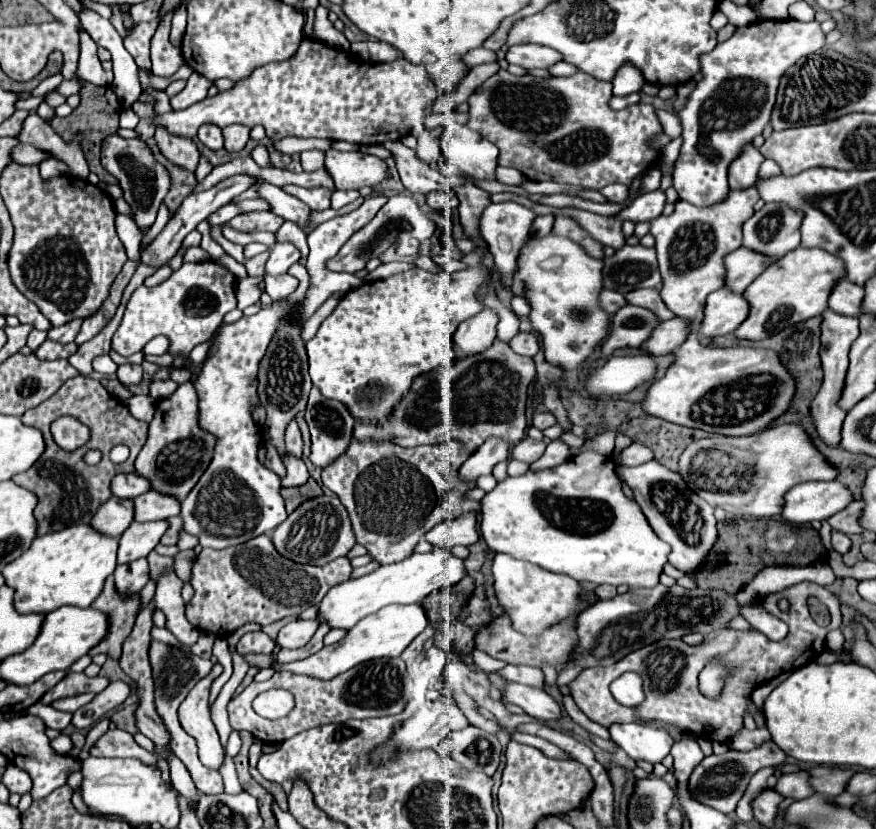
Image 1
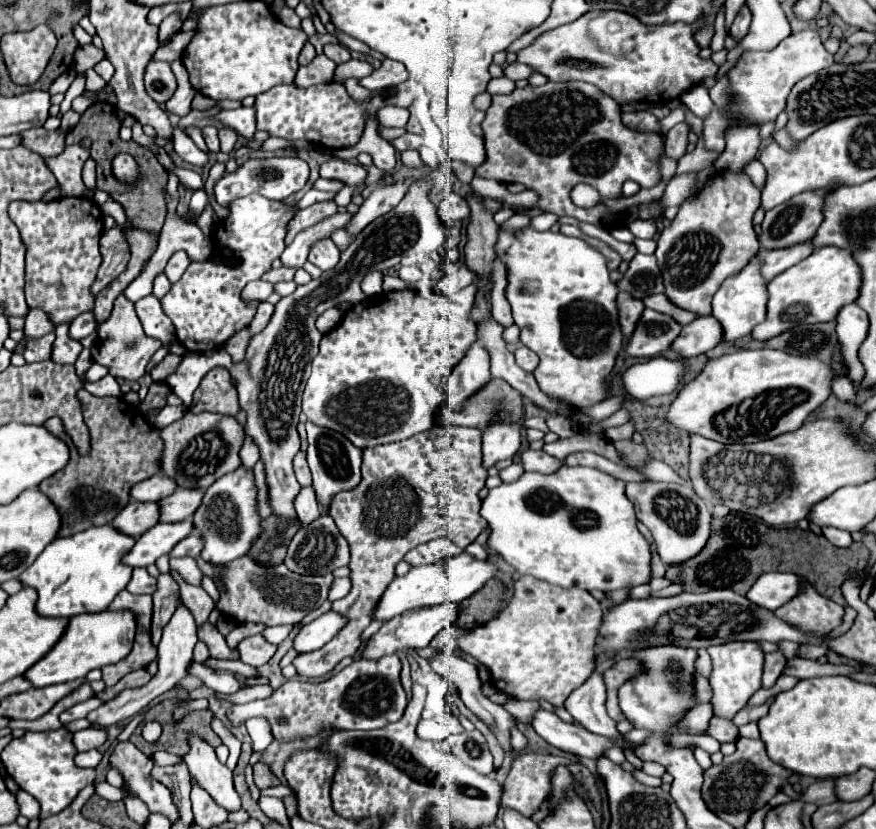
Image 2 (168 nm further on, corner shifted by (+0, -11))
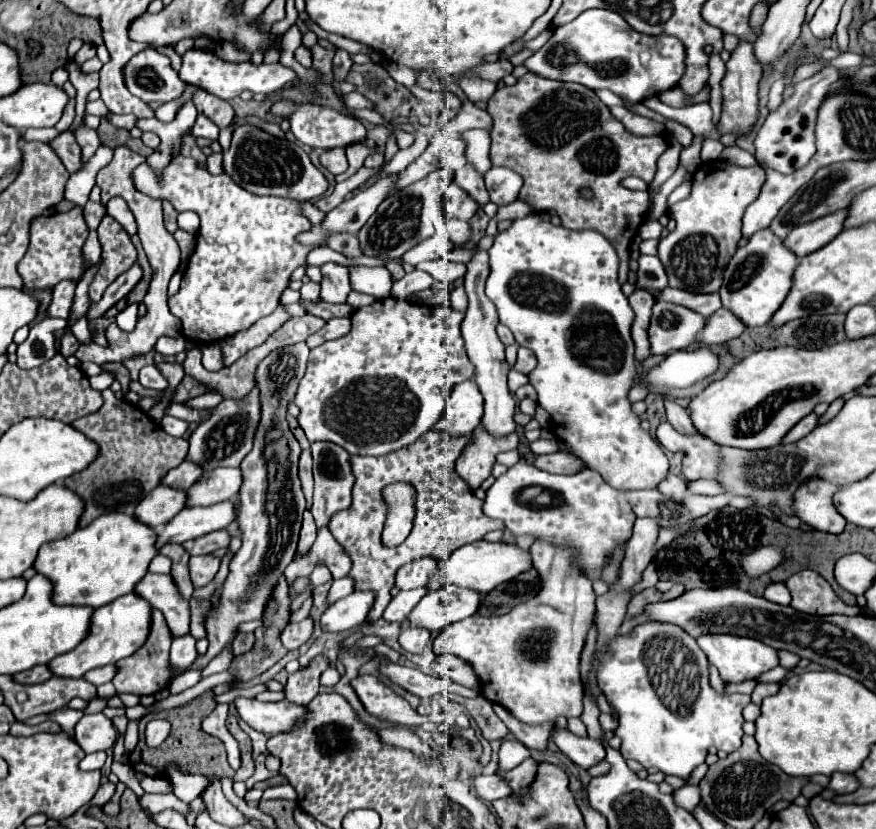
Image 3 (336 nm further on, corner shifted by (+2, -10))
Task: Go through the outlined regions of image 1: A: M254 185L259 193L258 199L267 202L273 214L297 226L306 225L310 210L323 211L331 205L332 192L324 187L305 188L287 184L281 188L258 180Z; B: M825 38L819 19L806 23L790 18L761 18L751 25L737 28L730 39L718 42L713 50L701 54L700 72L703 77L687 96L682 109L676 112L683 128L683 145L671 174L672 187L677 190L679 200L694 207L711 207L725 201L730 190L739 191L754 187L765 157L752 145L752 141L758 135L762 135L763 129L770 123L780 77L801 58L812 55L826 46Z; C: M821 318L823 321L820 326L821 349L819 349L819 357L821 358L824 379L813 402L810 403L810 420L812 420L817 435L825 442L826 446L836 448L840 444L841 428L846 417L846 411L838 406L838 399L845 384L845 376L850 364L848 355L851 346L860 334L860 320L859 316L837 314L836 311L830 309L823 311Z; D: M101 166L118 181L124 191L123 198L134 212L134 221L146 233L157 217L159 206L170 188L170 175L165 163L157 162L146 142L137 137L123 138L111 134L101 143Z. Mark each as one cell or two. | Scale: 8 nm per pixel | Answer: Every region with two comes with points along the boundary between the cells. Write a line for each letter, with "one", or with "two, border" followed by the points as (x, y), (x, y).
A: two, border (282, 189), (292, 193), (309, 210)
B: two, border (751, 144), (748, 143), (729, 164), (727, 184), (730, 189)
C: one
D: one

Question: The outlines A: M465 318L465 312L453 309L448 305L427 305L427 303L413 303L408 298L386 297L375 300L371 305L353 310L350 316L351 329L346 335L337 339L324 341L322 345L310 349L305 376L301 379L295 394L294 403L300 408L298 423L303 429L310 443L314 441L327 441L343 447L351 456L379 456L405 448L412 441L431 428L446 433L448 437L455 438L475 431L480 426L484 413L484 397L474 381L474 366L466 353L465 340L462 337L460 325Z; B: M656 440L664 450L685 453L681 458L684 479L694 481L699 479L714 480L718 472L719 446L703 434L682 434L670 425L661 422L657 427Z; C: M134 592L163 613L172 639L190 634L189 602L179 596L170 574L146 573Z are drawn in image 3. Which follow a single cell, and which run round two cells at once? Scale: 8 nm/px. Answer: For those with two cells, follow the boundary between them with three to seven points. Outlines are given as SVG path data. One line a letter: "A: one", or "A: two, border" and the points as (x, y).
A: two, border (472, 379), (459, 381), (449, 391), (445, 407), (433, 425), (434, 427)
B: one
C: one

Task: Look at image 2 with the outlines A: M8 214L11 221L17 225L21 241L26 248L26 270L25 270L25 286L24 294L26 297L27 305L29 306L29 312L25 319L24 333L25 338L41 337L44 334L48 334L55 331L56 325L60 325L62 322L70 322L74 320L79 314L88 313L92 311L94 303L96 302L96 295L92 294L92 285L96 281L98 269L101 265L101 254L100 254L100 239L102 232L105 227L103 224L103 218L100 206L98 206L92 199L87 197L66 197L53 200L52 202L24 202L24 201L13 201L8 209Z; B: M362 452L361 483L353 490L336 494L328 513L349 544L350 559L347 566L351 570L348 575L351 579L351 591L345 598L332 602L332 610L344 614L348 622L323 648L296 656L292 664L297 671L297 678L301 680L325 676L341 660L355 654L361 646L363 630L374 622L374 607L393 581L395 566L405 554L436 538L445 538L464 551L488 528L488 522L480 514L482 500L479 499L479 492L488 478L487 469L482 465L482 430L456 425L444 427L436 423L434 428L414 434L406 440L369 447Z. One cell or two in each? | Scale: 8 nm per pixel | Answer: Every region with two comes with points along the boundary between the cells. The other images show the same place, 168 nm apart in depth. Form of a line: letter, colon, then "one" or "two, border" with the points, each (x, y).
A: two, border (30, 309), (32, 307), (43, 309), (55, 325)
B: one

